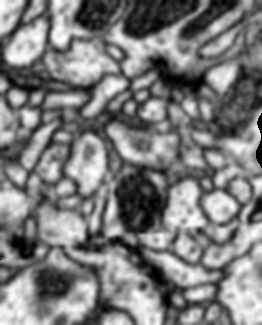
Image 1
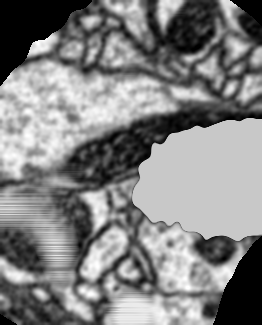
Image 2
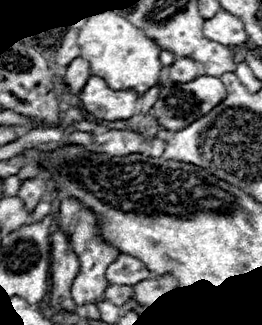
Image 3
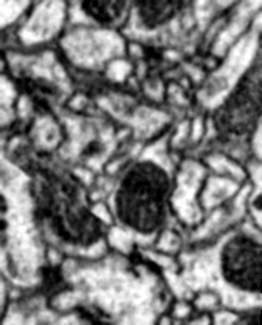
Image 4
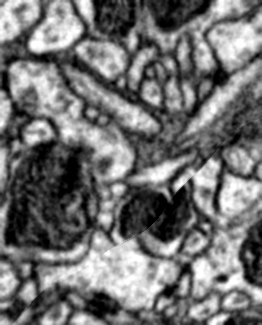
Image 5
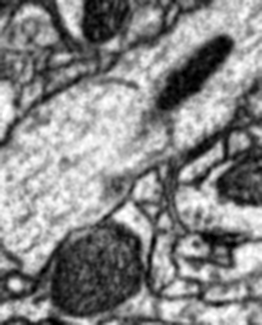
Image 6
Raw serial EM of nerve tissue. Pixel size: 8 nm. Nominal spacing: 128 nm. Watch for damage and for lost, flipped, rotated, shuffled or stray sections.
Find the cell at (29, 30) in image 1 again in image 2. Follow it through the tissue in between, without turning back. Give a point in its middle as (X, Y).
(184, 18)

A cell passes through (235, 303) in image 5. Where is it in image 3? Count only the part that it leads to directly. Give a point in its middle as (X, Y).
(208, 7)

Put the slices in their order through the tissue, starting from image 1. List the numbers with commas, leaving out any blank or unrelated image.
1, 4, 5, 3, 2, 6

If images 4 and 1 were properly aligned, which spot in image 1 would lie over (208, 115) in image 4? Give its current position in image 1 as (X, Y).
(204, 127)

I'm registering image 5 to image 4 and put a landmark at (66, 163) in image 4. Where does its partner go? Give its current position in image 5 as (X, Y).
(68, 177)

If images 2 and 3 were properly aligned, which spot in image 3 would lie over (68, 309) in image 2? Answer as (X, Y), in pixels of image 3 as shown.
(255, 63)

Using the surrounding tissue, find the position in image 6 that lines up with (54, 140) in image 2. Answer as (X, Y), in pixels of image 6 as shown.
(56, 191)

